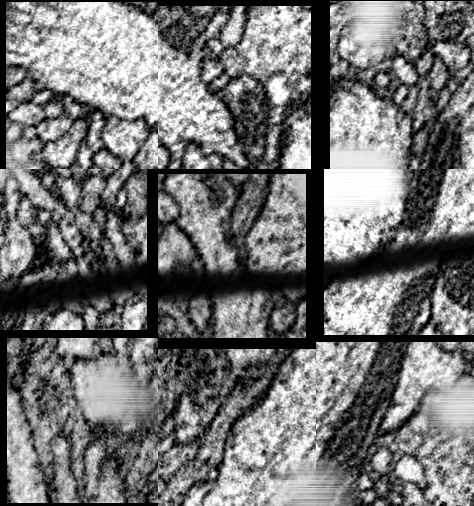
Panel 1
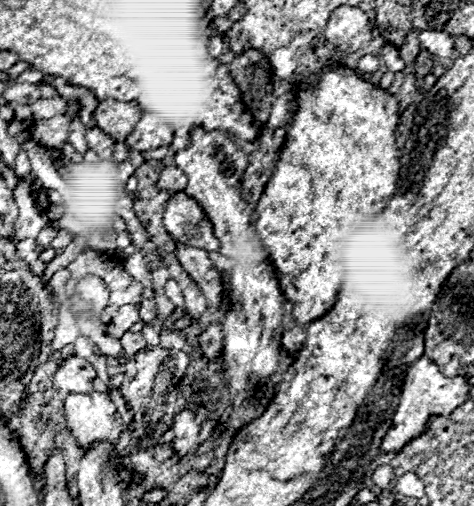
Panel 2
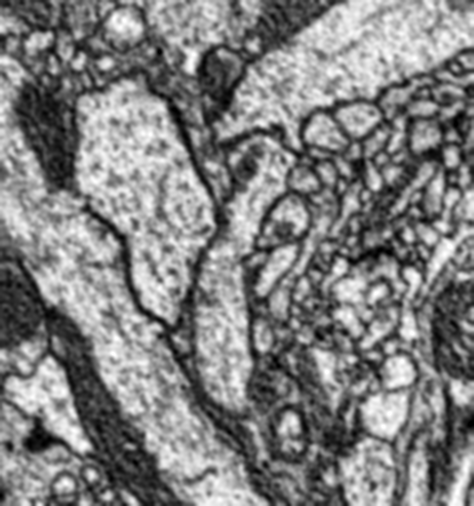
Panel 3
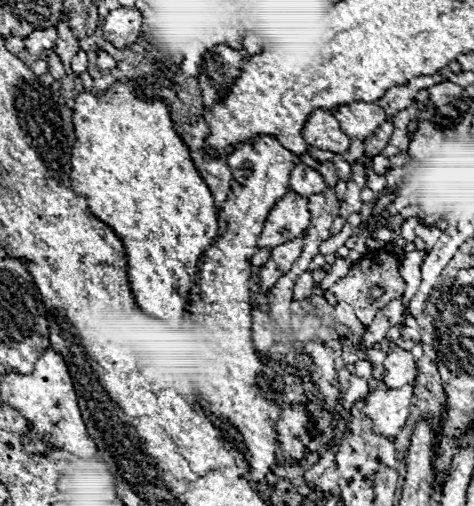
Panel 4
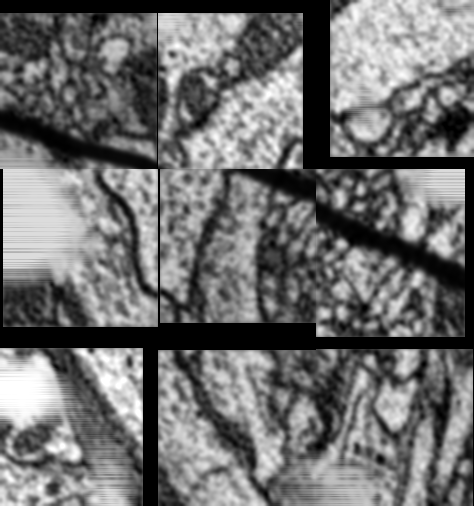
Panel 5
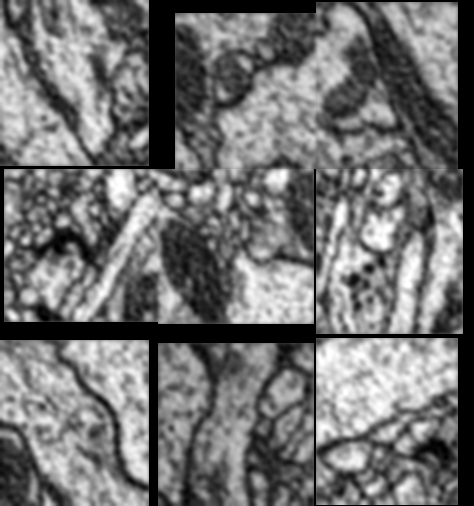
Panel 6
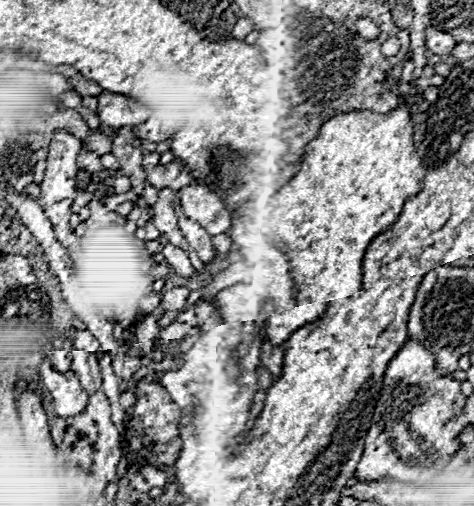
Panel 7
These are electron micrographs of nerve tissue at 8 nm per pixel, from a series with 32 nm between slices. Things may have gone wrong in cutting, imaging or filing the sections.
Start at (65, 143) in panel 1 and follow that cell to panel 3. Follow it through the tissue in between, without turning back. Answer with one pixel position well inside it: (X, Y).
(426, 137)

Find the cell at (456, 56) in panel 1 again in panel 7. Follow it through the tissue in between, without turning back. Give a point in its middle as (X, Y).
(437, 43)

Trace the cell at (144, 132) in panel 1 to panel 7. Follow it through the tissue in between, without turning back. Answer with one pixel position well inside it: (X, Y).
(114, 111)

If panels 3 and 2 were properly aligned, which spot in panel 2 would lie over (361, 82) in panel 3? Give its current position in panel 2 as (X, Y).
(112, 82)

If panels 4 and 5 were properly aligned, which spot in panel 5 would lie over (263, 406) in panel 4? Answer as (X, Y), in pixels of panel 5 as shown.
(269, 402)

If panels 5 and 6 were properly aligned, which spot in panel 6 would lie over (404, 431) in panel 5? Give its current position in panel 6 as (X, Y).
(390, 257)

